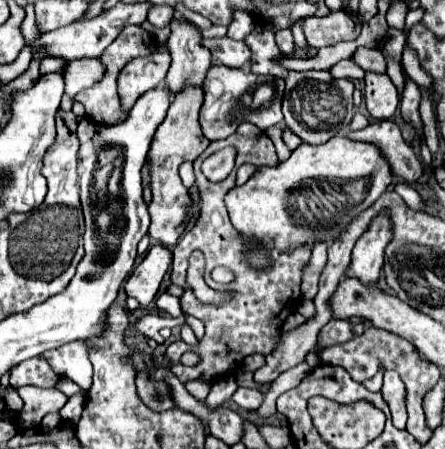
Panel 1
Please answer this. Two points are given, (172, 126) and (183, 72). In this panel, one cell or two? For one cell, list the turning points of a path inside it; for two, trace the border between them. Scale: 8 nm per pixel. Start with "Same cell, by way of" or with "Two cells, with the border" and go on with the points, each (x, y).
Two cells, with the border (173, 99), (177, 96), (177, 93), (181, 93), (181, 91), (184, 91), (187, 87), (202, 88)

